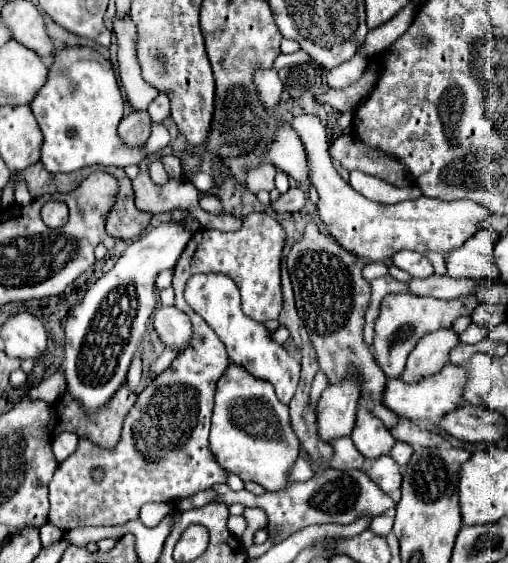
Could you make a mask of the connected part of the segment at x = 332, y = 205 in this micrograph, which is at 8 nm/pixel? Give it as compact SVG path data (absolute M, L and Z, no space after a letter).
M300 114L292 120L292 128L302 138L310 162L312 162L312 184L320 194L318 212L322 222L326 224L330 236L348 252L366 258L366 260L386 260L394 256L398 250L416 250L416 252L448 252L458 248L464 240L468 240L480 224L490 216L486 206L468 200L444 202L420 196L418 200L398 202L398 204L380 204L358 194L342 176L334 170L334 165L328 154L326 128L312 114Z

